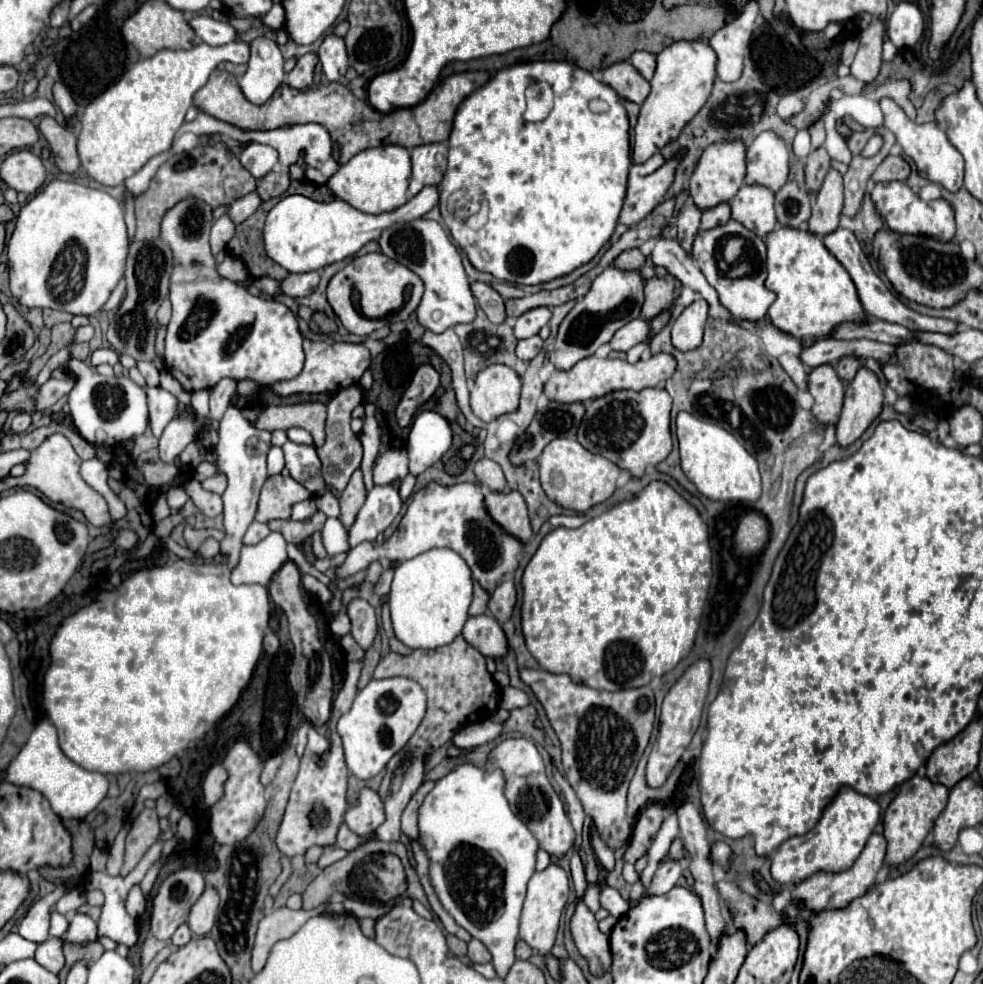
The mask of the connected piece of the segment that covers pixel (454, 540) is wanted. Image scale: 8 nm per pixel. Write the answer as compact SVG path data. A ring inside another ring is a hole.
M429 482L425 488L417 490L411 496L401 524L383 544L383 556L393 564L401 564L431 548L451 548L467 562L467 566L471 568L471 578L491 594L503 580L503 574L513 574L517 570L525 546L519 538L505 532L489 516L483 498L485 496L481 484L457 482L451 486L443 486L437 482Z

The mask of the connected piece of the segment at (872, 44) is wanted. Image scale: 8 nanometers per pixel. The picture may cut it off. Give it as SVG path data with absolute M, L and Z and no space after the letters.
M877 16L871 18L871 24L861 32L859 50L851 64L851 74L863 82L873 82L881 66L881 46L885 36L885 22Z

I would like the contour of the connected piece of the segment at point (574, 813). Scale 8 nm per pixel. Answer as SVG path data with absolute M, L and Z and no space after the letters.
M555 770L555 780L561 788L561 792L565 794L565 800L567 800L567 808L569 808L569 820L577 832L577 846L581 846L581 826L583 826L583 818L585 818L585 812L583 812L583 806L581 802L577 800L573 788L569 786L569 782Z

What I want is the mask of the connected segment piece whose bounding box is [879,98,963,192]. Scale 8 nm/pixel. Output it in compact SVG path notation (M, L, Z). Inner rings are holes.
M881 98L879 104L881 104L883 116L885 116L883 126L895 134L903 152L915 160L917 170L923 172L927 178L931 178L931 182L937 182L943 188L947 188L949 192L957 192L963 186L963 160L961 160L961 154L949 144L945 132L941 132L941 128L937 128L937 124L919 126L917 122L909 120L905 116L905 112L891 98Z

